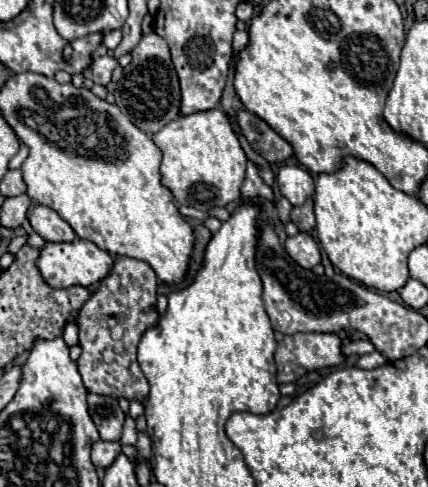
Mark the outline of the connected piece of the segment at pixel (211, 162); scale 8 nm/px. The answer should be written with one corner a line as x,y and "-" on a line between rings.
210,109
178,117
154,133
154,143
162,151
162,185
170,189
176,203
206,211
212,207
226,207
240,199
248,159
224,111

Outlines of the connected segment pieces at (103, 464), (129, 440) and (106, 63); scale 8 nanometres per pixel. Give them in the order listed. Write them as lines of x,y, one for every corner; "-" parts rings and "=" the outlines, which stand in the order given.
96,441
92,445
92,463
94,467
100,467
100,469
106,469
116,457
120,455
120,443
112,441
=
126,415
120,443
121,445
134,445
137,441
137,437
138,431
136,428
136,421
129,415
=
104,55
104,57
98,57
92,67
90,67
90,77
94,83
98,85
108,85
110,83
110,77
112,77
112,71
118,67
118,61
110,55

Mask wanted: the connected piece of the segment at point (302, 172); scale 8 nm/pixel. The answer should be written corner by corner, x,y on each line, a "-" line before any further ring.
284,165
278,171
278,187
282,195
292,205
302,205
310,195
314,195
314,179
312,175
300,165

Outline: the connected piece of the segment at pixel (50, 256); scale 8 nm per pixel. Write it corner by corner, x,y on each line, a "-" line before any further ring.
76,239
72,243
50,243
48,241
40,249
40,255
36,259
36,267
42,275
42,279
54,289
72,287
72,285
90,287
90,285
100,283
108,275
108,269
112,269
112,261
114,261
114,257
110,253
98,249
88,239

